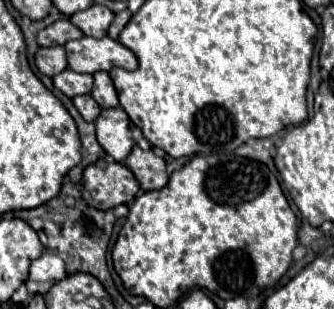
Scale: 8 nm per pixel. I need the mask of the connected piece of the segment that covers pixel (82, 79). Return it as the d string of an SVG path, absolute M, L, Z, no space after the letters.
M65 68L53 78L55 88L59 88L65 96L75 98L79 94L89 94L93 88L93 76L91 74L79 74L73 72L71 68Z

